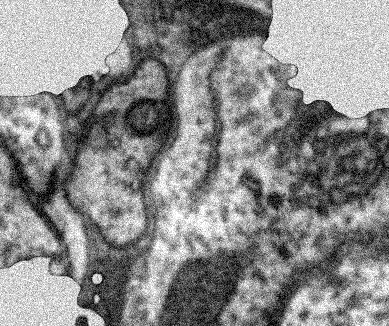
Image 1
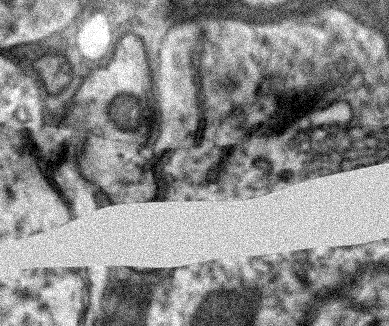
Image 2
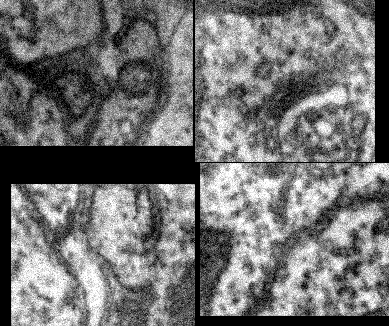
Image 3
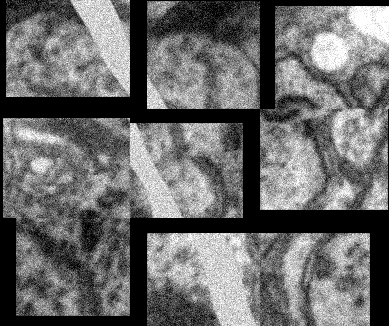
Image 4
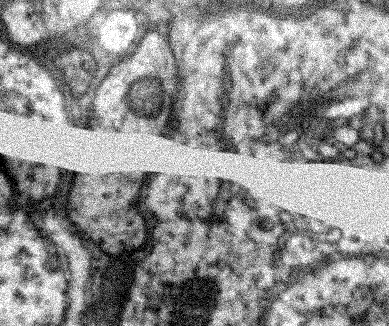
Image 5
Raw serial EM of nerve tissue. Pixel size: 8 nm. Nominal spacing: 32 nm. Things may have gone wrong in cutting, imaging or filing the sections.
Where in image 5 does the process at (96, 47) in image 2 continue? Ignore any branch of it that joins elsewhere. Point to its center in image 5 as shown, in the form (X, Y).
(119, 30)

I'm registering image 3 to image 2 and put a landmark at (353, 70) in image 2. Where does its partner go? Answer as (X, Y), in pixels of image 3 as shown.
(351, 57)

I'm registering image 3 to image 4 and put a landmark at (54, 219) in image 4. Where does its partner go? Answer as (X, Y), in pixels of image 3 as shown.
(316, 190)

